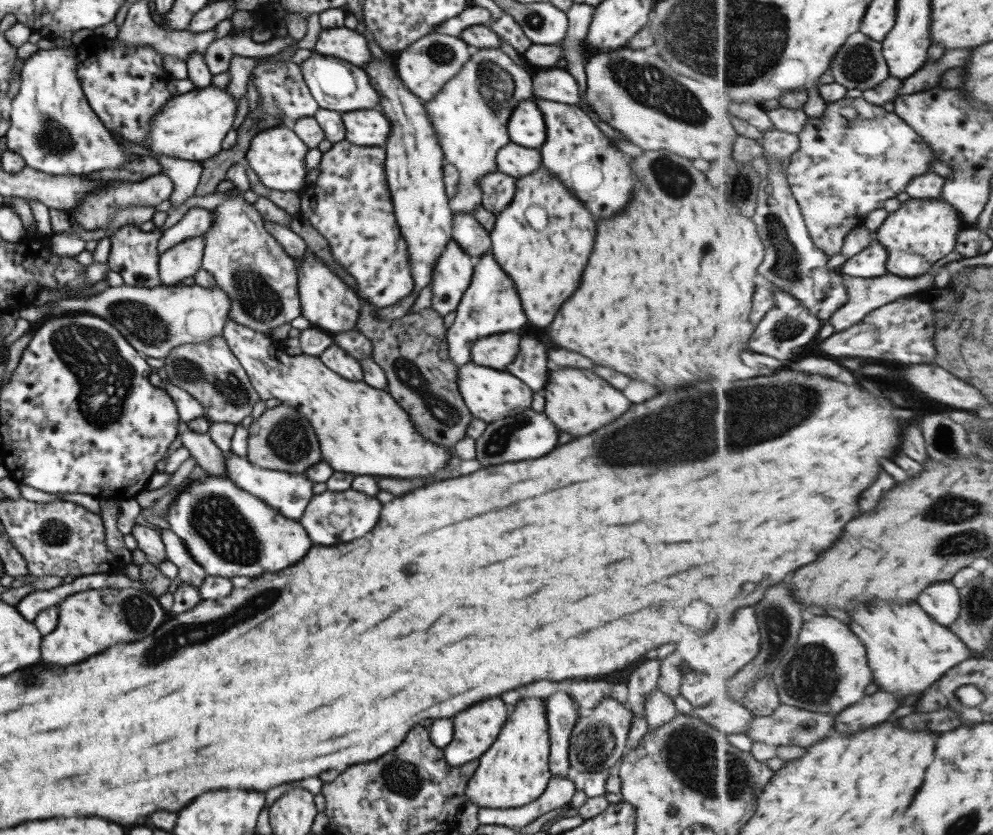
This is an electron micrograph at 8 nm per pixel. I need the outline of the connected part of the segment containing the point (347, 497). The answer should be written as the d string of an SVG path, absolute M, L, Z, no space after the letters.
M327 490L310 499L308 508L299 518L299 522L306 529L312 542L316 542L320 546L336 546L342 542L362 538L366 532L370 532L374 528L374 524L378 522L380 510L382 510L380 502L376 498L366 496L366 494L354 492L354 490L346 490L346 492Z

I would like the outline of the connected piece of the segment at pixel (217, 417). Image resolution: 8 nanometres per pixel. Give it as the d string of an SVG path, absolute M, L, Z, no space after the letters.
M220 334L208 340L186 343L172 348L163 358L166 378L186 390L202 406L210 422L230 422L240 424L246 416L252 414L253 406L260 399L242 368L238 358L232 354L226 339Z

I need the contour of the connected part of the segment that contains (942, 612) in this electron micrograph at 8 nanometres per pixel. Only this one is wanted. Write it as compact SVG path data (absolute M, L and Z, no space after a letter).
M953 581L933 584L921 594L920 603L938 622L949 627L961 617L963 609L961 589Z

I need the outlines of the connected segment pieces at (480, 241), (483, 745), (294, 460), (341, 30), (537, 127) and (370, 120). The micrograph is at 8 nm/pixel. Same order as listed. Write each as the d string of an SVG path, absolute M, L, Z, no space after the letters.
M472 215L453 216L453 240L475 260L491 251L491 237Z
M492 698L492 700L484 700L480 704L470 706L462 714L456 714L453 739L443 748L446 762L450 766L460 766L479 759L494 744L501 729L505 726L510 709L506 710L506 704L500 698Z
M288 405L266 408L248 429L248 454L246 458L260 468L304 473L320 460L320 448L314 427L302 413Z
M346 26L328 30L321 28L314 51L327 57L346 60L359 67L368 66L373 58L368 47L368 39Z
M532 100L518 103L510 115L507 129L511 142L526 148L538 149L546 140L544 115Z
M377 109L353 110L341 113L345 139L356 146L383 147L390 136L390 120Z

